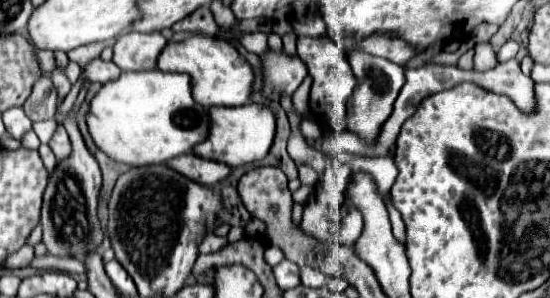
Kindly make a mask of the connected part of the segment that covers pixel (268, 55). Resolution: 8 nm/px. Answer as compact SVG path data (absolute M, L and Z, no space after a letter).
M266 50L262 54L262 64L264 64L264 72L266 72L266 94L272 98L284 94L294 94L298 90L298 86L304 80L306 74L306 66L304 62L294 56L286 56L284 52L274 54L270 50Z

